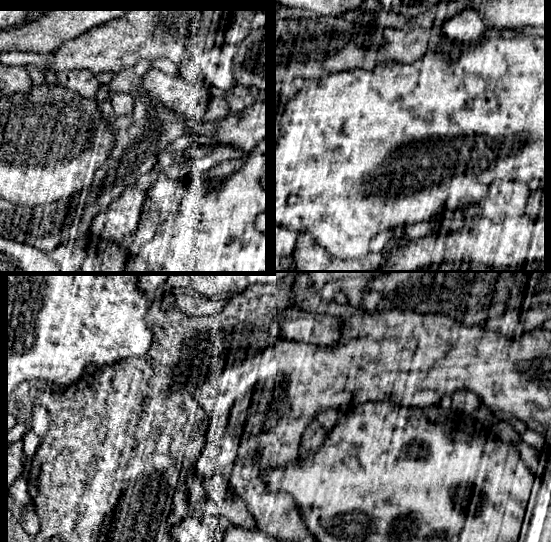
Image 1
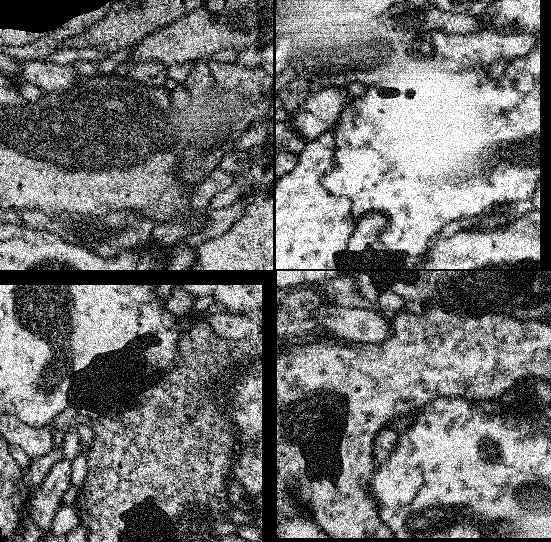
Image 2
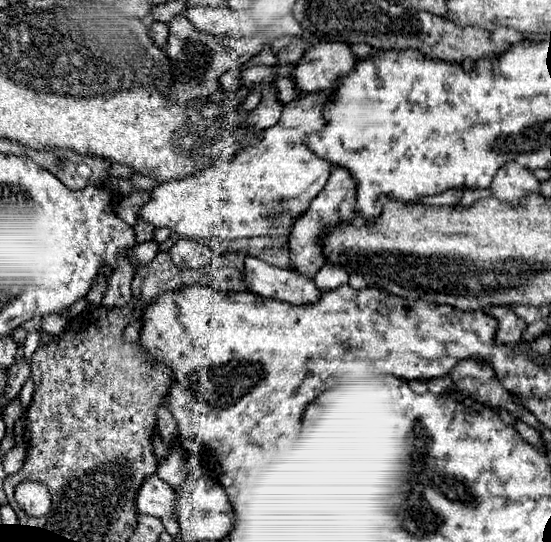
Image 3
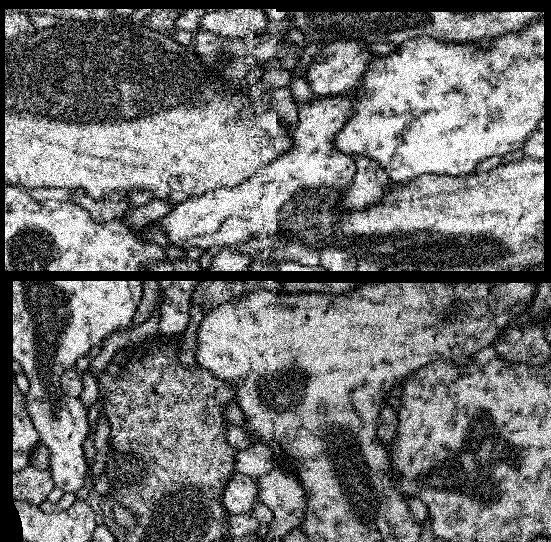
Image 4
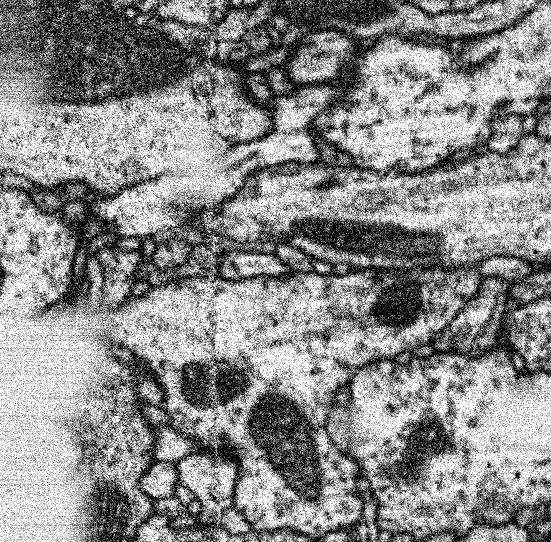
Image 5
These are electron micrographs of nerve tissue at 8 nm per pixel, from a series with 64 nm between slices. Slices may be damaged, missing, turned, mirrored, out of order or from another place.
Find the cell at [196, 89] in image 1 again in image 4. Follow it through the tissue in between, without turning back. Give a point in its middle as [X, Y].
[238, 22]

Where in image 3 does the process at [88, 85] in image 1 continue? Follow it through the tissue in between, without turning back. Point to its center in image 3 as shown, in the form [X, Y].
[135, 5]

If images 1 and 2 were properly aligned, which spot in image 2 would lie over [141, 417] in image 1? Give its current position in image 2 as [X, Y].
[185, 435]

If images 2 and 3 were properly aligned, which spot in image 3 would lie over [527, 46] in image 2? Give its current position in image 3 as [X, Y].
[499, 36]

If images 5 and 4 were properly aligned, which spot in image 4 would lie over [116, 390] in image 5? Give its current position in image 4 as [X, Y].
[183, 408]

